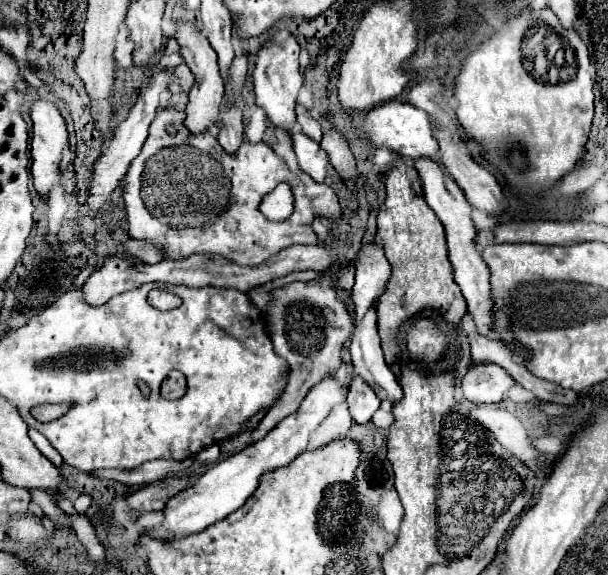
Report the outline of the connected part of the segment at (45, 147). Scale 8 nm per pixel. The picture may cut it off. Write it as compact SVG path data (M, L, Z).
M35 98L33 100L31 120L33 120L33 140L31 140L33 164L31 164L31 176L33 176L33 184L35 184L35 190L37 190L39 198L47 200L49 192L53 190L53 186L57 184L59 174L61 174L63 148L67 144L67 128L65 128L65 120L59 114L57 106L53 102L49 102L47 98Z

